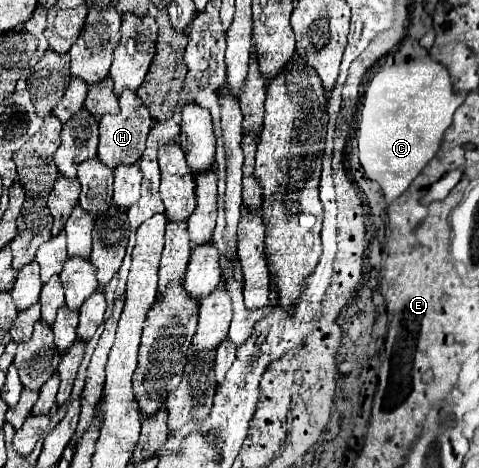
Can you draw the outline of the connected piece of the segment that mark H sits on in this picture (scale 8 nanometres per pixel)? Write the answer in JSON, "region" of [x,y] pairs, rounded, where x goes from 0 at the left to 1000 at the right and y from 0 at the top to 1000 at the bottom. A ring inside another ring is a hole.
{"region":[[[271,190],[255,194],[246,216],[251,216],[251,241],[246,246],[217,246],[209,254],[205,340],[213,340],[213,348],[221,348],[234,361],[246,357],[246,348],[284,348],[296,335],[296,327],[305,318],[309,280],[322,263],[309,233],[301,229],[301,220],[292,216],[292,207],[280,194],[271,194]]]}

